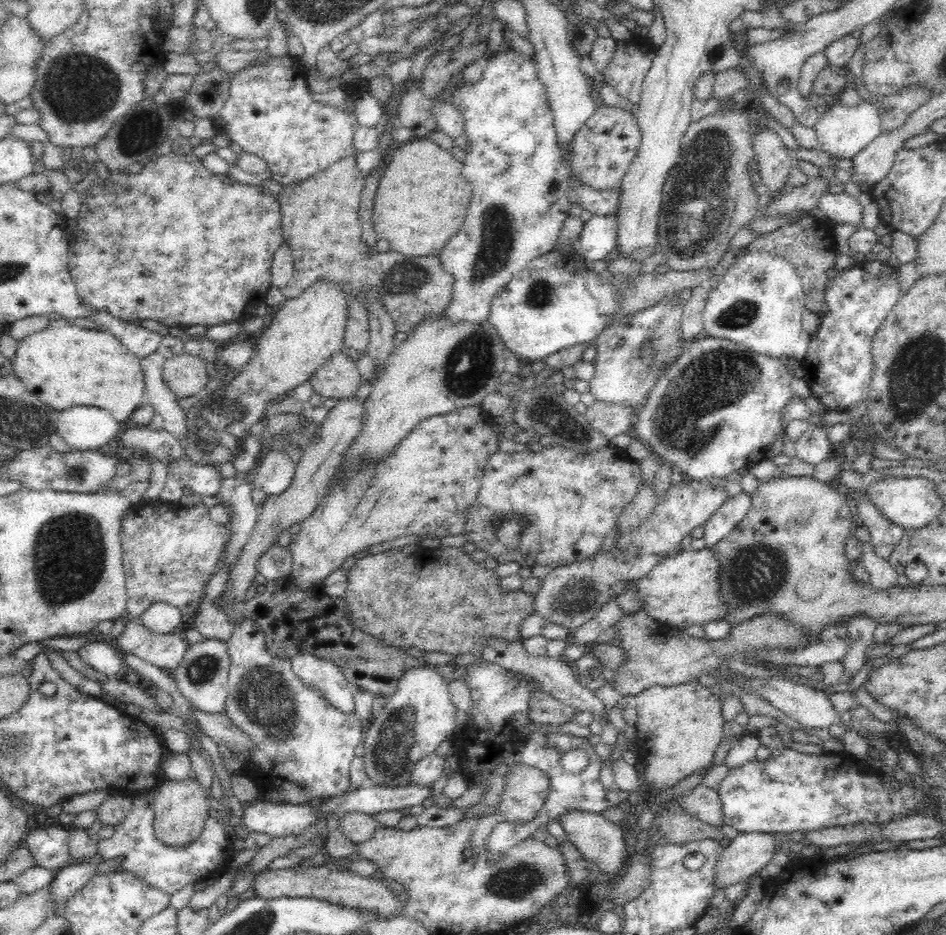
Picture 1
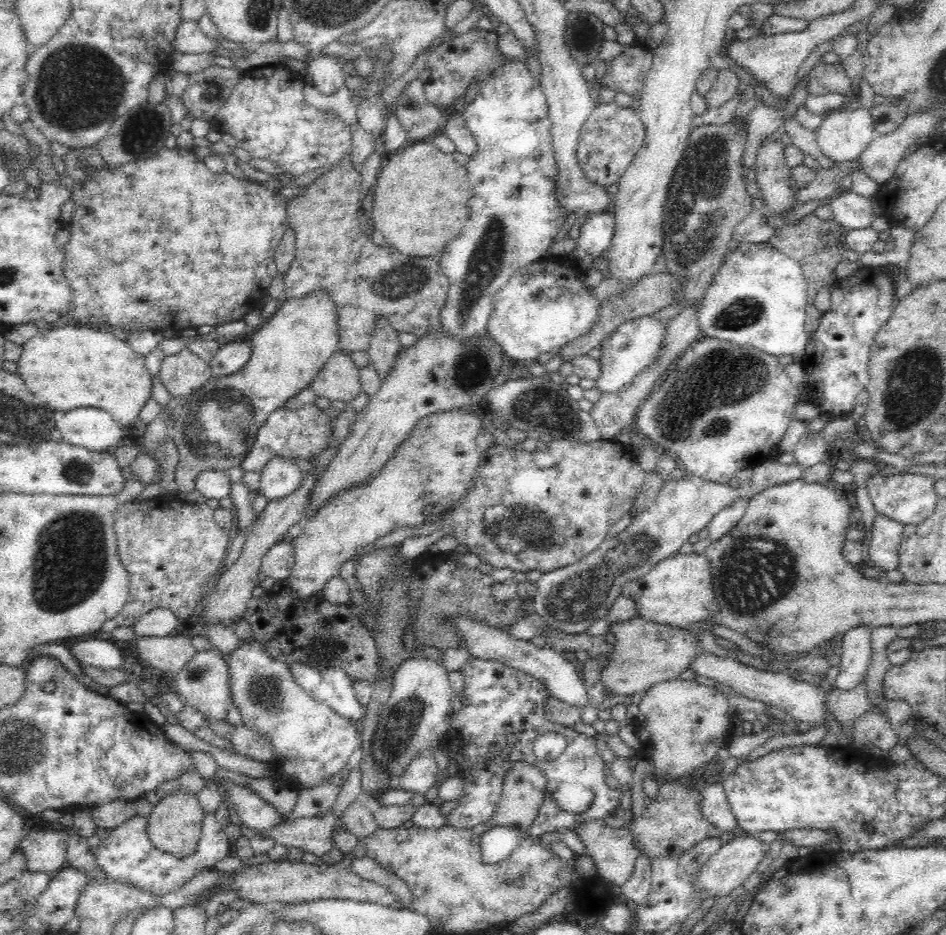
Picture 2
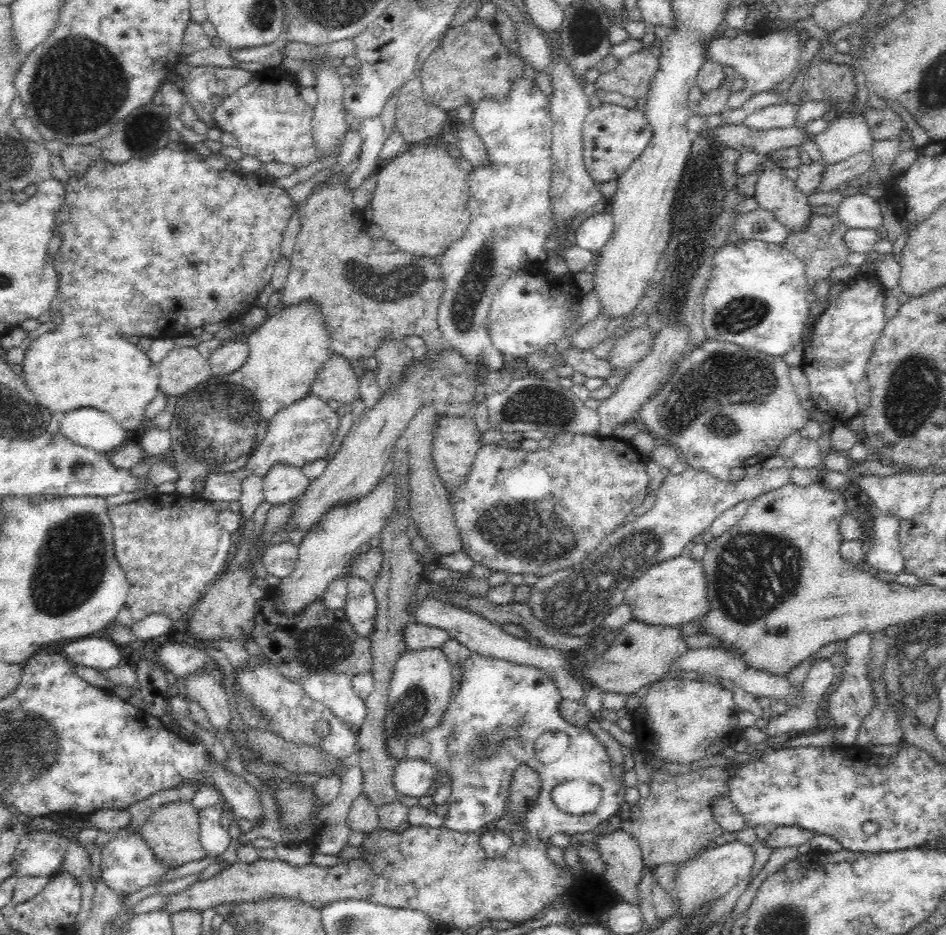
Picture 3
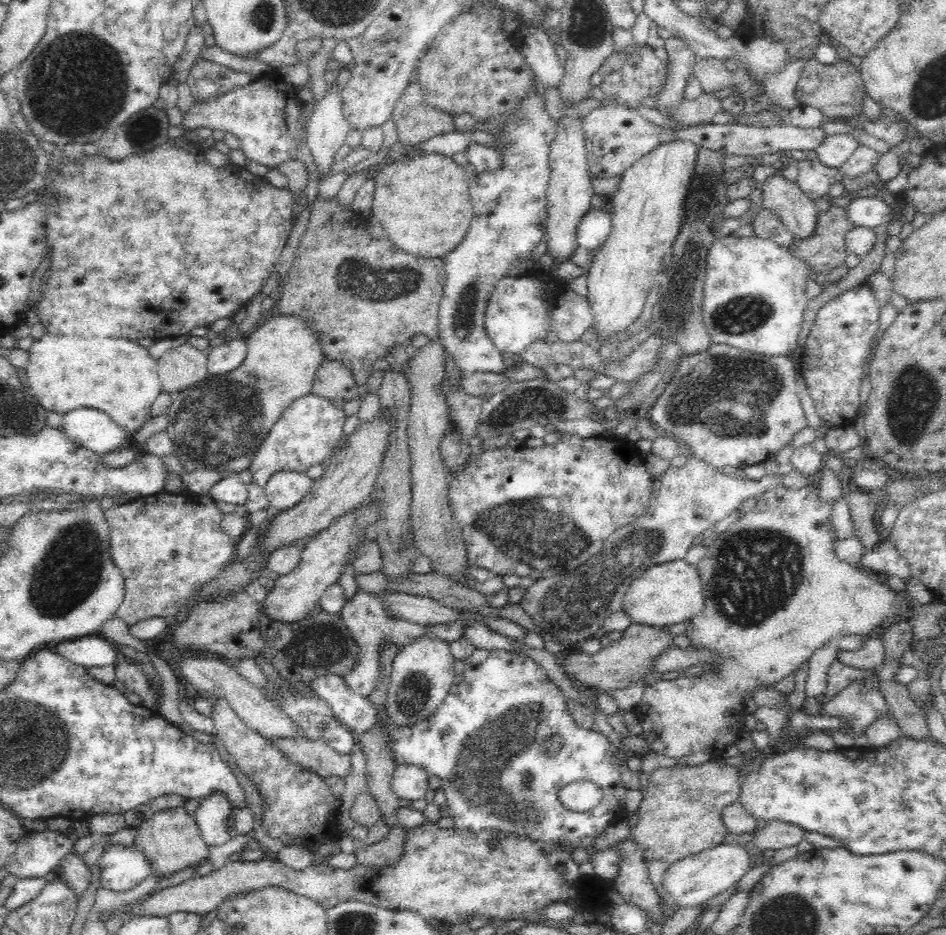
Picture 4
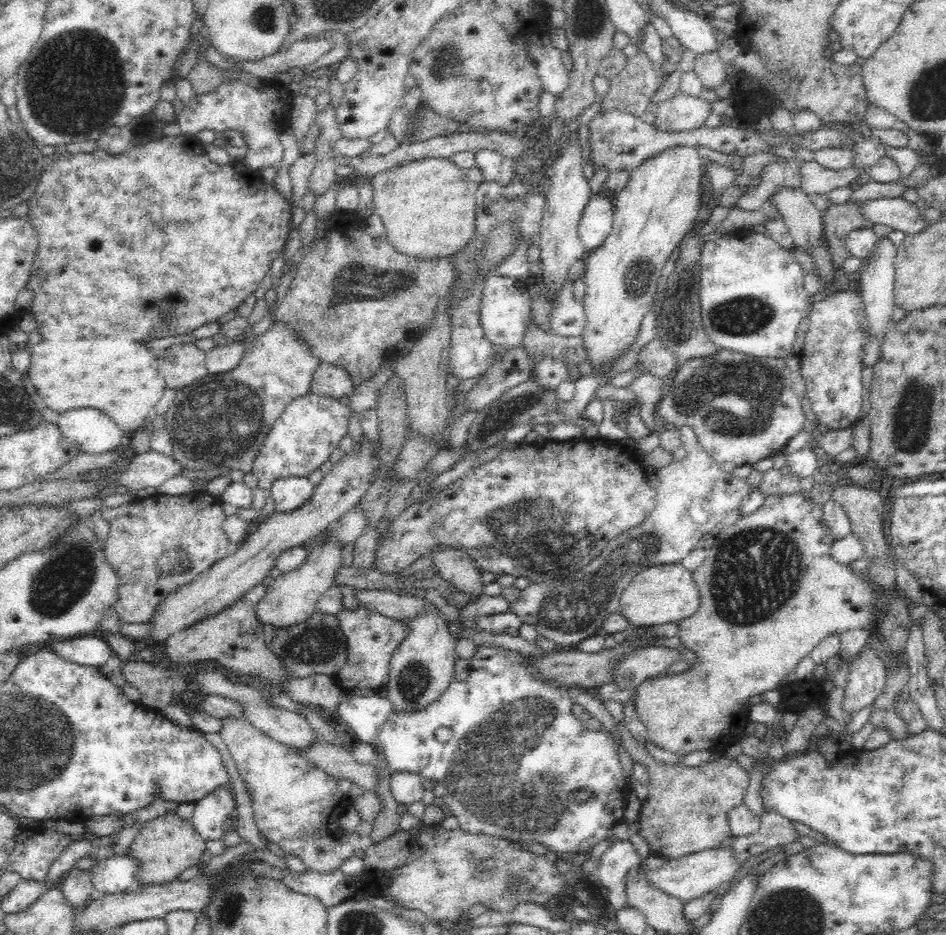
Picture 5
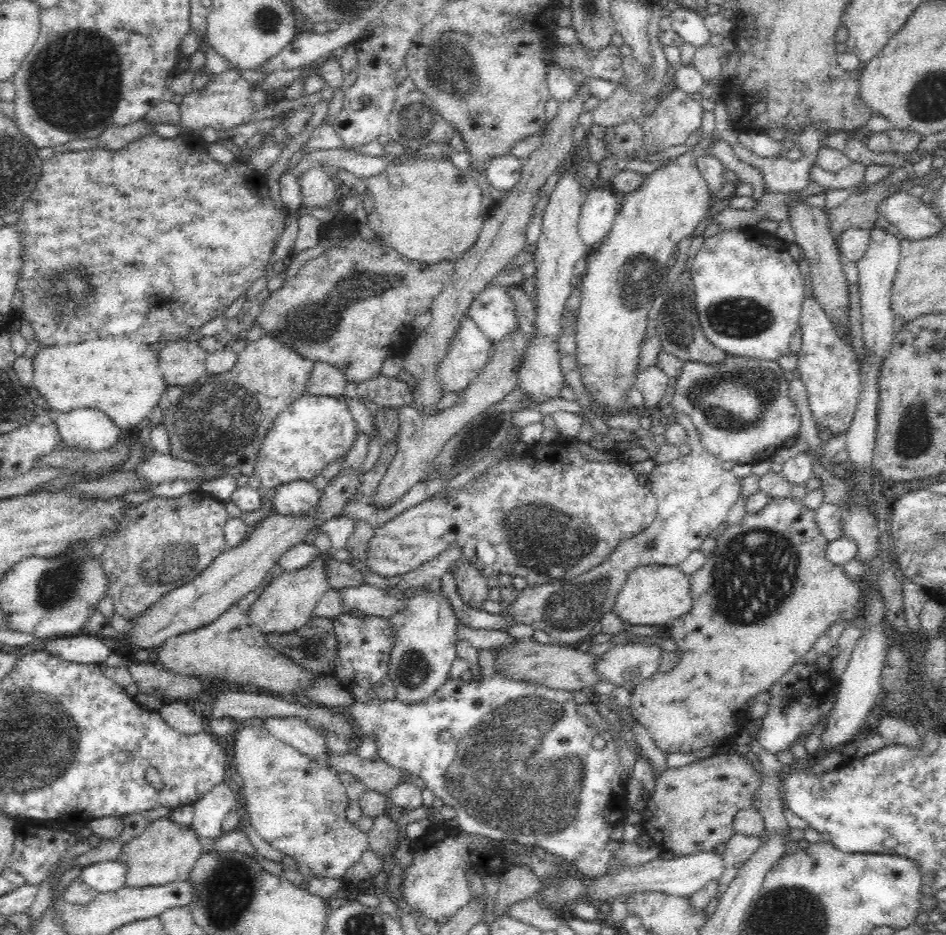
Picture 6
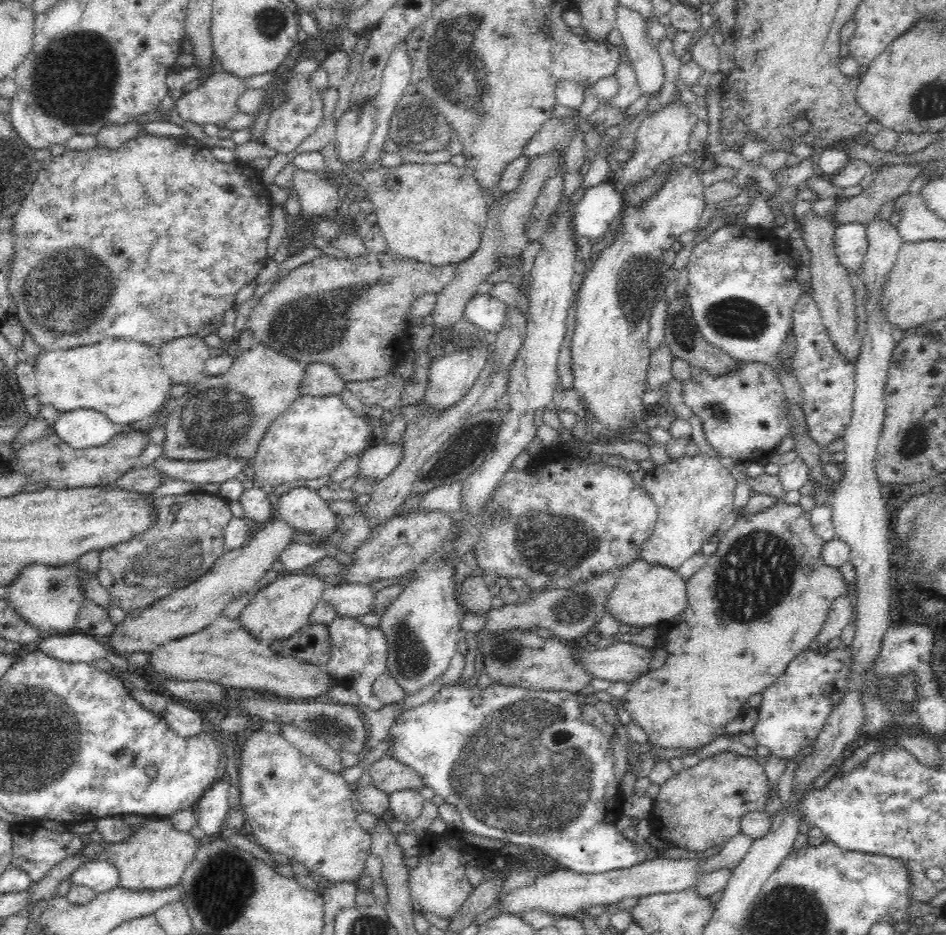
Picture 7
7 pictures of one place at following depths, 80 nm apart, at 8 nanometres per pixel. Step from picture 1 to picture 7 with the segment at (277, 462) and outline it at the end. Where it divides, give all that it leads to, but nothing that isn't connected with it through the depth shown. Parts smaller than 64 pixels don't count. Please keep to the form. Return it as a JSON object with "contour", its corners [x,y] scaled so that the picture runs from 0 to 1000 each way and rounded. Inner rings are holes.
{"contour":[[[321,521],[309,522],[294,532],[294,544],[291,551],[312,563],[316,569],[332,568],[334,573],[338,573],[340,580],[349,576],[351,567],[353,567],[353,558],[359,555],[348,542],[347,536],[342,536],[334,525]]]}

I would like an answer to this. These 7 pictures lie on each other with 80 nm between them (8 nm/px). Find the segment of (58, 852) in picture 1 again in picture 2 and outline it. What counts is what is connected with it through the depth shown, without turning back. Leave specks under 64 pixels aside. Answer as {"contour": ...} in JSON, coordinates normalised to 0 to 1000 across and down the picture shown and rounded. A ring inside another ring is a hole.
{"contour":[[[70,888],[32,889],[19,905],[27,914],[29,930],[56,936],[71,926],[71,901],[74,892]]]}

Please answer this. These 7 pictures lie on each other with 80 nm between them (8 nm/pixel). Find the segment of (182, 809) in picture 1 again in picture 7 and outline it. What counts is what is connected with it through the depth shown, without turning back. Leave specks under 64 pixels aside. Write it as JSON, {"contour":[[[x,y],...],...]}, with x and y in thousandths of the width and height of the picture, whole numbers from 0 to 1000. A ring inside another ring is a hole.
{"contour":[[[156,874],[151,884],[126,902],[108,902],[112,918],[126,933],[126,947],[136,952],[175,951],[189,945],[199,925],[205,920],[210,896],[202,889],[188,888],[179,874]]]}

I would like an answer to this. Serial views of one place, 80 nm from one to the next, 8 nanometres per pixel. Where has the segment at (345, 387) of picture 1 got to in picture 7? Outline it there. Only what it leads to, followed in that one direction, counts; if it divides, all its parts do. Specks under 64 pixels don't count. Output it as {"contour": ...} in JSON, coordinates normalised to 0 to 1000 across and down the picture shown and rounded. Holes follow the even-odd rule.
{"contour":[[[328,388],[322,394],[320,409],[317,412],[319,422],[347,424],[359,422],[365,416],[365,406],[345,388]]]}

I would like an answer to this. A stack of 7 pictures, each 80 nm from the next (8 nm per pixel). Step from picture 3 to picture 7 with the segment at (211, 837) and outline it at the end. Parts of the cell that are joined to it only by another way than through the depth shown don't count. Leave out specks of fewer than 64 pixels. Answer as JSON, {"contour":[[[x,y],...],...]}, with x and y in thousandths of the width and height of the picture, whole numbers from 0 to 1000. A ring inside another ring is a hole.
{"contour":[[[237,832],[228,834],[206,859],[209,861],[206,884],[216,897],[228,896],[235,888],[235,878],[242,866],[242,843]]]}

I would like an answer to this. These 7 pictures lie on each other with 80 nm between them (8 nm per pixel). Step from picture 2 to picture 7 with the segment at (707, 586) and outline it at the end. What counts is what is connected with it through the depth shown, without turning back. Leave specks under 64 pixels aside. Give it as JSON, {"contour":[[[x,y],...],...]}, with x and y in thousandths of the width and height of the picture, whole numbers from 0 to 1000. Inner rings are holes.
{"contour":[[[672,599],[659,607],[652,622],[645,634],[642,655],[647,656],[656,667],[693,670],[718,658],[727,648],[725,620],[715,609]]]}

